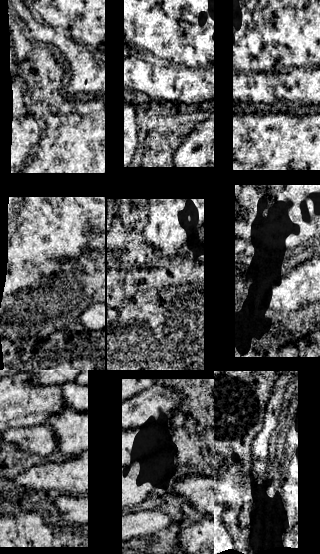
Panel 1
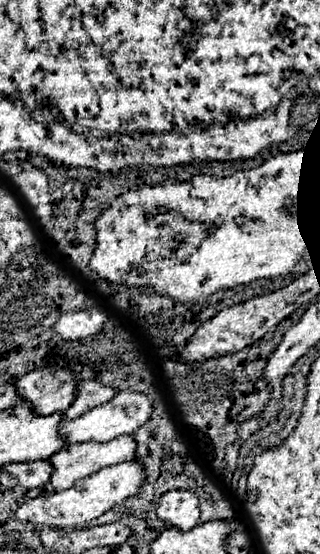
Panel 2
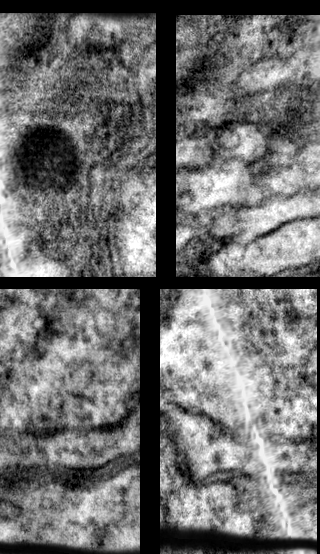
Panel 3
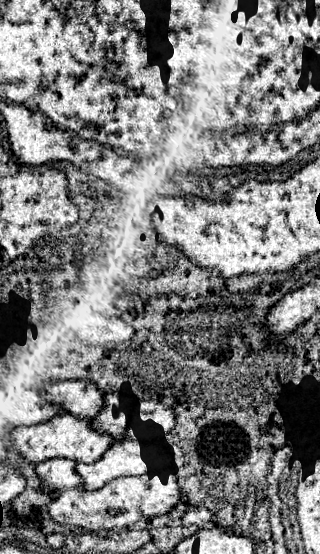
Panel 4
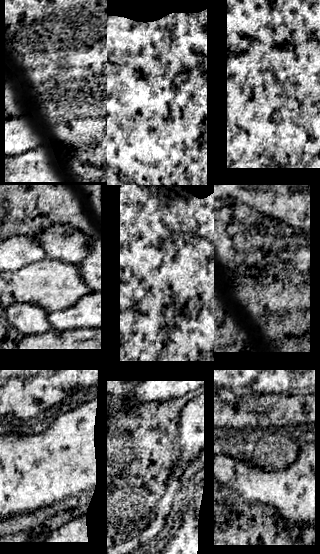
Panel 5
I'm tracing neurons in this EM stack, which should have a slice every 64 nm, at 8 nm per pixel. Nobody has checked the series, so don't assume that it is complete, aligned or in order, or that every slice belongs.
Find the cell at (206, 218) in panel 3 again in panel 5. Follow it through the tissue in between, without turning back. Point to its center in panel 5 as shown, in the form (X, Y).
(30, 321)

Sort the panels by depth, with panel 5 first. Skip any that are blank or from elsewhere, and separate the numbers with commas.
5, 4, 3, 2, 1

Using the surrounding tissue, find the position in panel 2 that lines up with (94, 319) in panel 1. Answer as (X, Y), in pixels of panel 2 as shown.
(65, 331)

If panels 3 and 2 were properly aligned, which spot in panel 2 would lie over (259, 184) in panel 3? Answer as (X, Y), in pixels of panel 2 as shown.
(80, 427)

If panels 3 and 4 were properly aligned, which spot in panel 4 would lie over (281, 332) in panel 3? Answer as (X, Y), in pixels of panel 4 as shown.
(120, 43)

